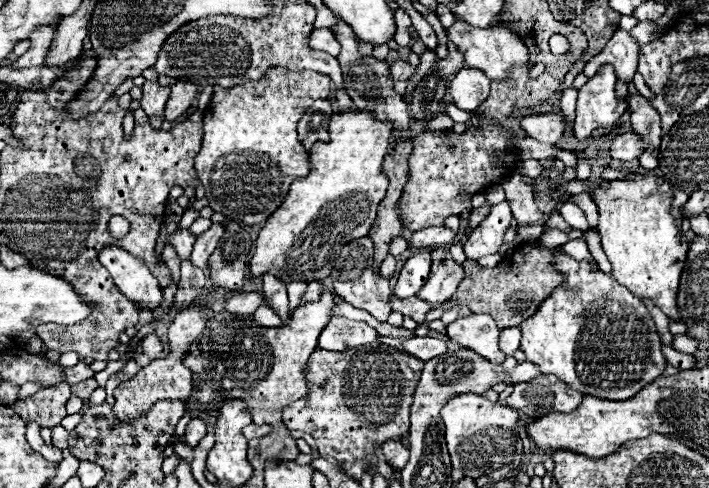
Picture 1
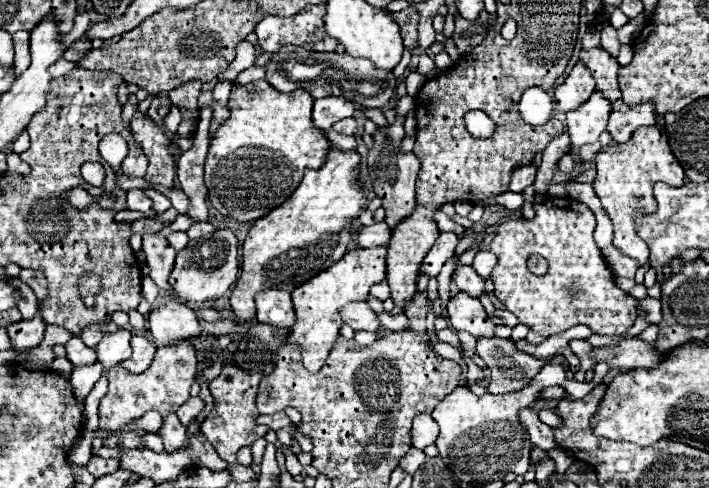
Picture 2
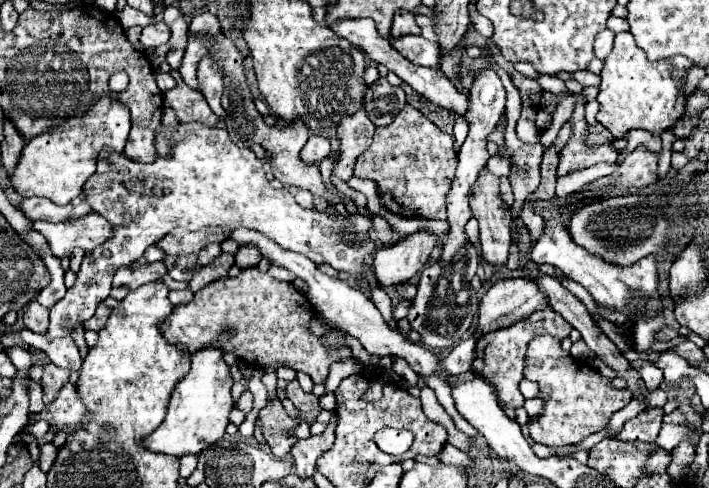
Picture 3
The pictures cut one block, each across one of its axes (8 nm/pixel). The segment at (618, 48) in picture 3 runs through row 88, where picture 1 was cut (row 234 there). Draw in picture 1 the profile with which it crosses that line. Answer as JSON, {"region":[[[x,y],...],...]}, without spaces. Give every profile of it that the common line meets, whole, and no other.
{"region":[[[636,174],[634,180],[614,180],[606,190],[592,192],[594,202],[598,204],[598,234],[602,236],[602,250],[608,256],[608,262],[612,264],[610,274],[626,286],[632,294],[640,298],[650,298],[654,306],[658,306],[670,320],[682,320],[676,308],[676,296],[678,296],[678,284],[680,284],[680,272],[686,262],[688,246],[690,242],[684,242],[682,230],[680,230],[680,208],[686,204],[688,194],[678,190],[676,186],[664,182],[658,176],[642,176]]]}

